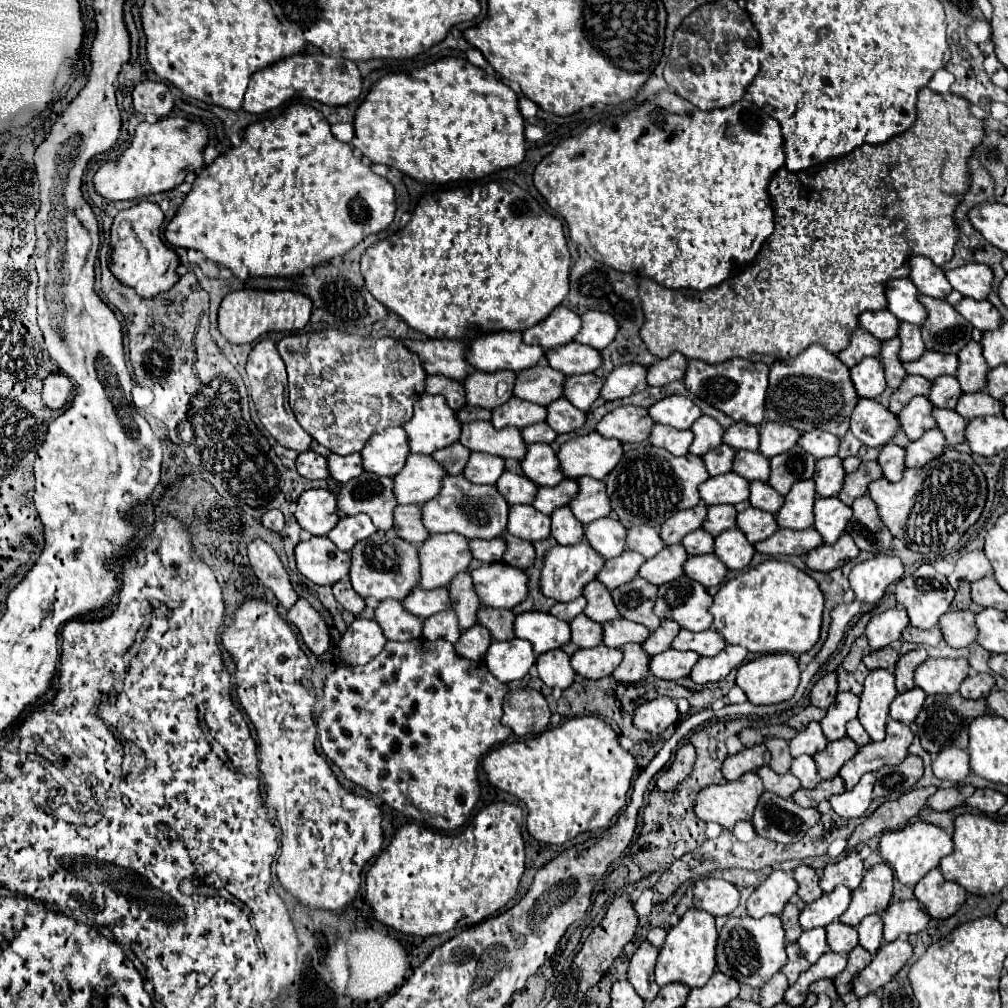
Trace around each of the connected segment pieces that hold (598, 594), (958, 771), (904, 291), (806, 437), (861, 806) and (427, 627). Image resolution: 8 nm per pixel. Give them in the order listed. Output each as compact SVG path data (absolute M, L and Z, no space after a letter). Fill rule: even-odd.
M596 580L590 582L586 586L584 598L588 600L588 606L586 606L584 614L590 620L604 624L604 622L610 622L610 620L620 618L620 614L616 610L616 604L612 600L612 594L610 594L610 590L602 582L596 582Z
M950 746L938 754L938 758L932 762L932 770L934 770L936 778L958 784L970 774L968 752L956 748L956 746Z
M902 278L902 280L890 280L886 284L886 298L888 298L888 310L904 320L922 326L926 322L926 308L918 300L918 290L912 284L912 280Z
M814 430L814 432L802 434L802 438L798 440L798 446L802 446L808 454L812 454L814 458L820 460L820 458L828 458L828 456L838 456L840 438L826 430Z
M872 772L870 774L864 774L860 778L860 782L852 790L846 790L844 794L838 794L838 796L830 798L830 804L832 804L834 812L838 816L846 818L846 820L864 816L864 812L868 810L868 806L872 802L874 782L876 782L876 776Z
M444 610L442 614L434 614L434 616L424 620L424 632L422 634L426 640L444 638L444 640L456 644L460 634L462 634L462 630L458 626L458 616L454 614L454 610Z

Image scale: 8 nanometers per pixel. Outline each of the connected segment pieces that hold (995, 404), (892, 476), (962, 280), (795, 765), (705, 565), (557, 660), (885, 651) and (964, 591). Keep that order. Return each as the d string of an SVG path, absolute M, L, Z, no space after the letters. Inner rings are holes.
M978 392L978 394L962 394L956 412L964 416L966 420L980 418L980 416L1000 416L1004 410L1004 404L1000 400L990 398L988 392Z
M888 442L888 446L882 448L878 456L878 462L884 470L884 478L888 478L890 482L898 482L906 470L904 458L906 458L906 450L896 446L894 442Z
M966 264L954 270L946 272L946 278L950 280L952 288L960 292L962 296L974 298L974 300L986 300L992 292L994 272L986 264Z
M798 756L792 760L792 768L790 772L802 782L804 788L814 788L822 782L822 778L818 776L818 768L812 756Z
M704 554L704 556L690 556L686 562L686 576L692 580L698 580L706 588L720 586L728 574L728 568L718 560L716 554Z
M550 650L536 660L538 674L552 688L570 688L576 680L576 670L570 666L570 656L564 650Z
M886 646L882 650L876 650L876 652L870 652L868 656L864 656L864 664L868 670L878 670L878 668L886 668L890 672L894 672L894 666L898 662L898 652L892 648L892 646Z
M965 580L960 582L960 586L956 590L956 598L952 602L952 610L972 610L972 612L980 612L982 610L970 598L970 582Z

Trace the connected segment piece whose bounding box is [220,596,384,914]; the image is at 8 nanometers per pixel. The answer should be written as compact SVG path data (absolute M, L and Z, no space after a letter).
M244 598L220 640L236 664L236 698L260 740L260 772L266 788L266 808L276 814L282 828L282 854L276 864L278 880L282 888L306 908L346 914L358 896L362 868L382 850L382 810L372 798L350 794L338 782L326 758L316 752L316 722L312 716L316 694L310 688L308 674L304 674L308 656L300 648L292 626L282 620L276 608L266 598Z

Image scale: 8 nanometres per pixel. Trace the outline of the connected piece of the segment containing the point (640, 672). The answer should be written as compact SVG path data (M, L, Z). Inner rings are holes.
M626 644L622 648L624 652L624 660L618 666L618 670L614 670L614 678L620 682L640 682L650 674L650 660L652 656L644 652L644 648L640 644Z

